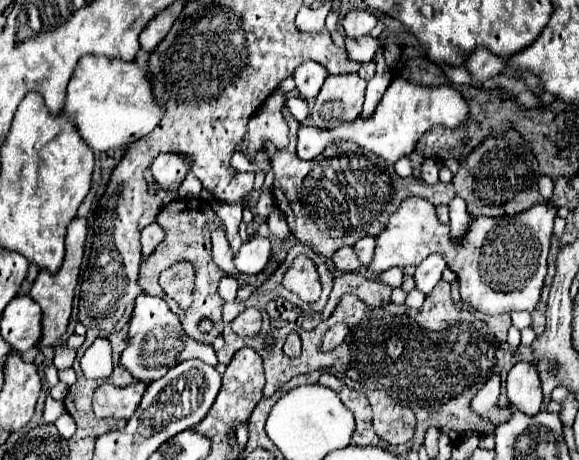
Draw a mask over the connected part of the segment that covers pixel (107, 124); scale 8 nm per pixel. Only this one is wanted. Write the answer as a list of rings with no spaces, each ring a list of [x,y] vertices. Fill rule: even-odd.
[[[88,54],[78,62],[70,78],[64,114],[70,122],[74,122],[92,152],[100,154],[110,148],[126,148],[146,136],[160,122],[164,110],[156,104],[152,86],[146,78],[146,66]]]

